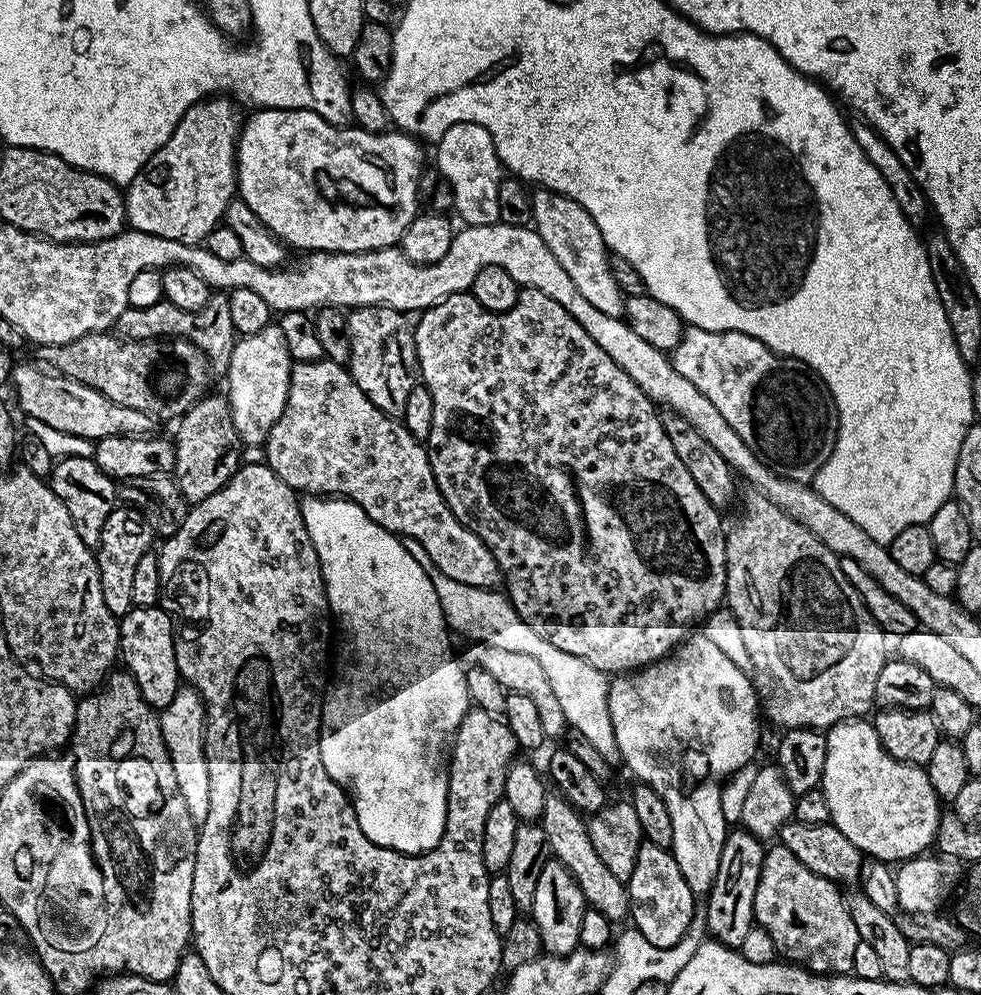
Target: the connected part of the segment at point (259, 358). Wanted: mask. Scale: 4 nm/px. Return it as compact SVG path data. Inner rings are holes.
M278 326L263 328L258 330L258 334L250 334L235 341L226 375L226 395L228 413L238 430L241 445L263 446L268 443L270 430L274 422L282 418L282 410L286 406L293 363Z

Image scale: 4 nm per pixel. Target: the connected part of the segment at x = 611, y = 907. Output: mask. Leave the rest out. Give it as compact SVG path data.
M550 794L546 798L546 806L543 807L538 823L546 834L549 853L560 860L566 870L570 870L570 874L574 874L574 882L578 882L587 907L606 914L610 921L627 921L630 905L625 881L614 878L614 874L610 874L610 870L603 864L602 858L598 858L594 842L590 842L585 817L577 812L576 807L564 796Z

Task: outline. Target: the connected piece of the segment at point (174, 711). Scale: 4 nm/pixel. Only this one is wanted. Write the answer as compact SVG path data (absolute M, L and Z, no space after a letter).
M181 686L177 688L172 701L159 713L159 718L178 790L182 790L182 799L186 801L186 810L190 810L190 818L194 818L199 826L204 823L206 814L210 814L210 770L206 767L204 753L204 700L195 688Z

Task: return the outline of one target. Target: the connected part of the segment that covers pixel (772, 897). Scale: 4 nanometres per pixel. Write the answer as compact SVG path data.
M782 846L769 847L764 853L762 870L758 878L758 890L754 894L754 920L774 942L777 953L785 961L801 968L807 968L813 974L848 974L852 972L854 946L858 946L860 935L850 918L848 906L841 889L833 881L806 870L790 850Z

